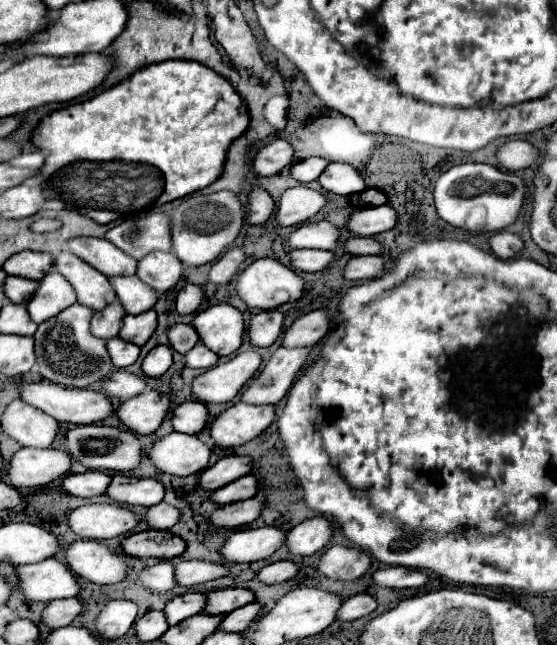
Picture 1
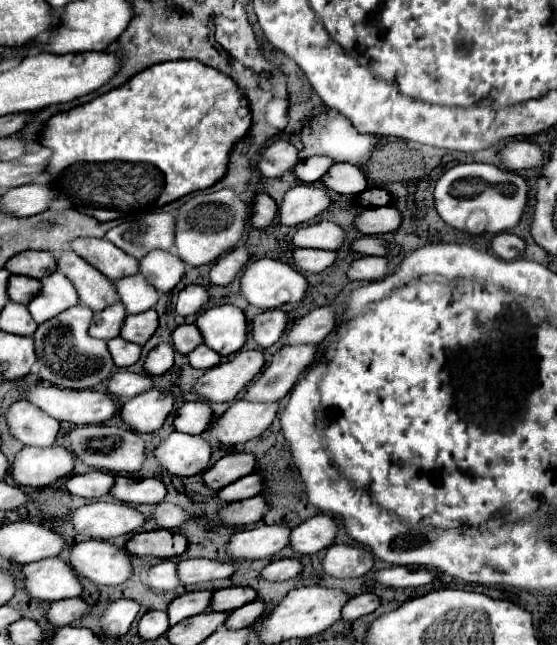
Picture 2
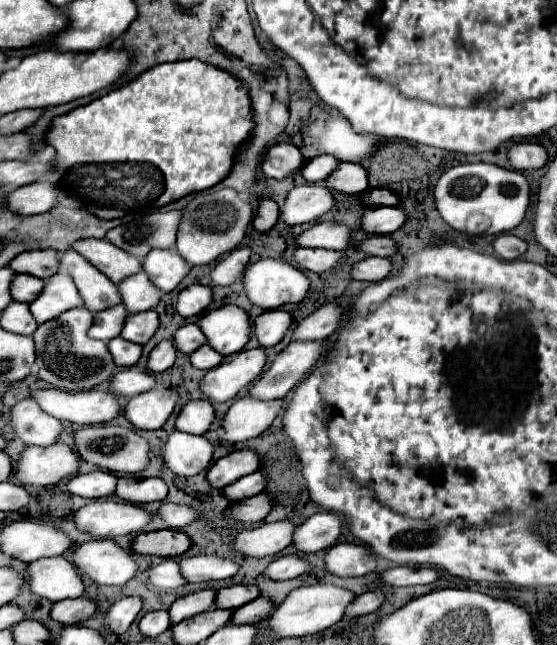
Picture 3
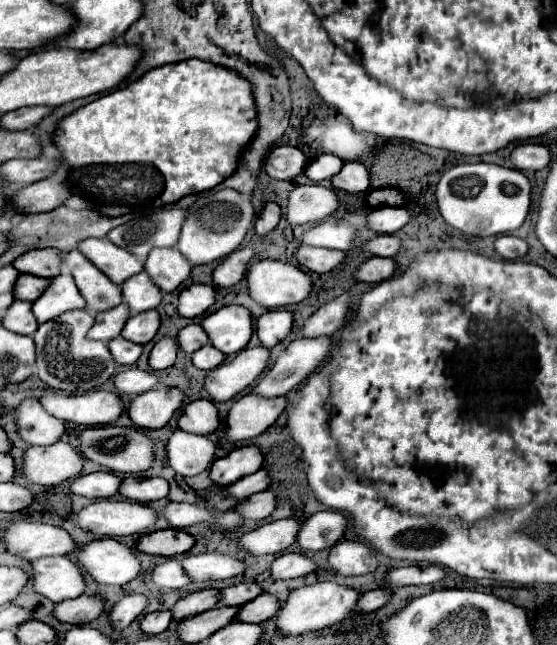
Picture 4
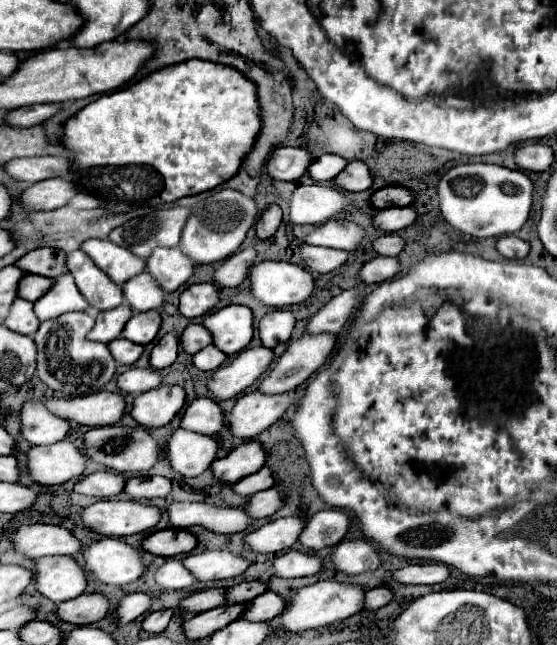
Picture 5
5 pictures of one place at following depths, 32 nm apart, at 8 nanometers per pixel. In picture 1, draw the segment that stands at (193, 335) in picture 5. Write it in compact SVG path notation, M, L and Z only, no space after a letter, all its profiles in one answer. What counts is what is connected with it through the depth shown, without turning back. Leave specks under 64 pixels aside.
M172 324L166 334L168 334L170 348L180 354L186 354L190 348L194 348L200 342L196 330L190 324Z

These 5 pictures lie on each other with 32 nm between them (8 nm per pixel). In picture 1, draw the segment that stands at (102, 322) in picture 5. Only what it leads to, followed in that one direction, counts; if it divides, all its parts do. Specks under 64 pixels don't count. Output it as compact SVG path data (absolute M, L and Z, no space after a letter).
M120 302L108 304L102 310L96 310L92 316L92 334L102 338L102 340L110 340L116 338L120 332L120 324L124 318L124 308Z

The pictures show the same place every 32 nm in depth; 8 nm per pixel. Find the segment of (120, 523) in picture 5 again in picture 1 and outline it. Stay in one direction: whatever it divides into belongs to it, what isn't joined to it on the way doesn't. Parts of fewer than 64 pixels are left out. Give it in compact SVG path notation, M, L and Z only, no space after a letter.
M86 504L70 512L68 526L86 540L108 540L132 532L140 516L120 504Z

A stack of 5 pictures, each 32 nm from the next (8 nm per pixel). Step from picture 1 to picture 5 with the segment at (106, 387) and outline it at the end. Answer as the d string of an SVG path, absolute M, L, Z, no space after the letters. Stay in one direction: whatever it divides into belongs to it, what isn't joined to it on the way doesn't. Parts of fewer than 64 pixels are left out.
M136 366L128 368L126 372L118 374L118 378L116 378L118 390L122 394L132 394L132 396L138 396L152 388L158 388L160 382L162 382L162 378L154 368L144 370L144 368L136 368Z

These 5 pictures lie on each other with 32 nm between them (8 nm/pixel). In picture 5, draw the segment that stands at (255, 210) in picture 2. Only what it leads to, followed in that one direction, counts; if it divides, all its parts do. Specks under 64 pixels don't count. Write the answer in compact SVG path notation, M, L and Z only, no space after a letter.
M270 204L264 210L264 214L260 216L260 220L256 222L256 234L258 234L258 238L262 238L262 240L270 238L276 232L276 228L280 226L280 222L282 222L282 210L276 204Z

